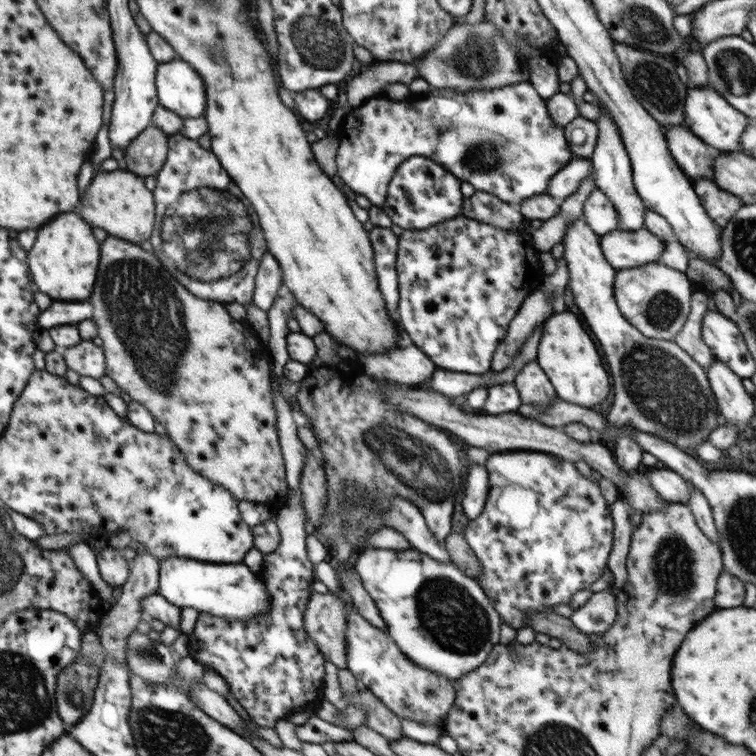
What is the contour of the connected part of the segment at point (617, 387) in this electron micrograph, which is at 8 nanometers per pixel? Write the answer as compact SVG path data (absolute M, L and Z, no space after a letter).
M583 217L570 223L561 243L564 247L563 258L568 266L569 289L585 316L586 324L600 342L612 374L614 404L605 416L610 429L608 435L600 434L597 440L611 448L614 444L613 430L631 424L640 432L654 434L693 453L701 442L709 440L710 432L721 424L706 370L673 340L648 338L622 316L613 290L617 270L606 261L600 248L600 236L590 229Z

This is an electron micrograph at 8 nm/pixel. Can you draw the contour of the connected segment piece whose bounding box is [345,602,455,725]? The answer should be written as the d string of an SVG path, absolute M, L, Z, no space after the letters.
M345 602L347 606L347 631L346 631L346 656L347 668L358 679L363 682L366 688L370 689L380 702L394 712L401 719L408 719L414 722L422 722L426 725L440 725L446 721L448 712L454 704L455 688L453 681L448 680L441 674L430 672L421 666L416 666L394 642L390 635L375 626L372 626L357 609Z

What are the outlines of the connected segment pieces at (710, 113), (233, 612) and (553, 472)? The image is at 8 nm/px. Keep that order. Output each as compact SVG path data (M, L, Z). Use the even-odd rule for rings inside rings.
M710 85L689 86L684 101L685 127L702 142L710 145L716 153L733 153L741 150L741 136L752 122L749 117L736 110L718 91Z
M180 557L160 560L157 593L184 611L246 621L263 616L271 608L271 596L267 592L258 574L253 573L244 563L224 565Z
M532 450L506 451L506 454L491 453L487 458L485 467L490 476L489 494L485 507L478 518L468 521L463 535L483 566L481 574L475 576L474 580L485 590L490 602L493 602L494 608L499 612L502 622L506 622L512 628L518 630L526 626L526 613L546 613L552 611L550 606L569 604L572 596L576 595L579 590L588 589L593 582L596 582L601 577L602 572L607 567L607 560L614 540L611 507L608 506L600 493L598 482L594 483L587 477L584 477L584 475L581 475L578 469L576 469L575 463L566 461L553 454Z

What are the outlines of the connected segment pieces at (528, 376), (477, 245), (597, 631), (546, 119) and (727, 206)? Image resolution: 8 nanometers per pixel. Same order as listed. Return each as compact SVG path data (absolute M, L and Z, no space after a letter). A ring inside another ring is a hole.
M528 362L518 371L513 380L518 394L521 398L521 404L534 404L535 406L549 406L556 399L554 386L548 382L547 374L535 362Z
M460 215L458 218L452 218L452 220L438 223L436 226L430 226L426 230L404 230L404 233L399 237L396 258L396 270L399 280L399 305L397 310L399 322L406 332L406 340L422 350L432 360L436 368L475 375L490 371L492 358L496 353L497 346L504 340L508 332L510 321L517 315L524 300L532 293L530 290L532 280L538 282L538 280L544 279L541 273L541 263L539 262L540 252L534 246L533 230L526 219L522 222L522 230L520 228L518 230L502 230L502 228L476 222L472 218Z
M610 588L591 594L586 604L575 609L569 619L583 634L603 635L617 617L616 597Z
M529 81L512 82L508 86L500 86L498 88L479 88L478 90L467 90L466 92L458 92L451 88L434 88L431 89L428 95L418 99L406 98L402 101L394 101L383 95L371 96L365 99L356 107L348 107L346 116L342 118L341 134L337 150L337 175L343 180L349 194L361 194L366 196L372 205L381 206L385 203L387 190L391 177L396 172L396 169L407 158L412 156L423 156L432 159L434 162L443 166L447 171L450 171L461 182L469 182L476 191L484 191L508 204L516 205L525 198L532 198L535 194L546 194L550 179L561 169L564 168L568 161L574 156L572 149L569 147L568 141L564 137L563 127L557 125L548 112L547 102L534 90L534 87Z
M704 177L693 179L693 187L700 197L708 217L723 228L736 214L736 211L744 205L740 197L722 190L710 179Z

